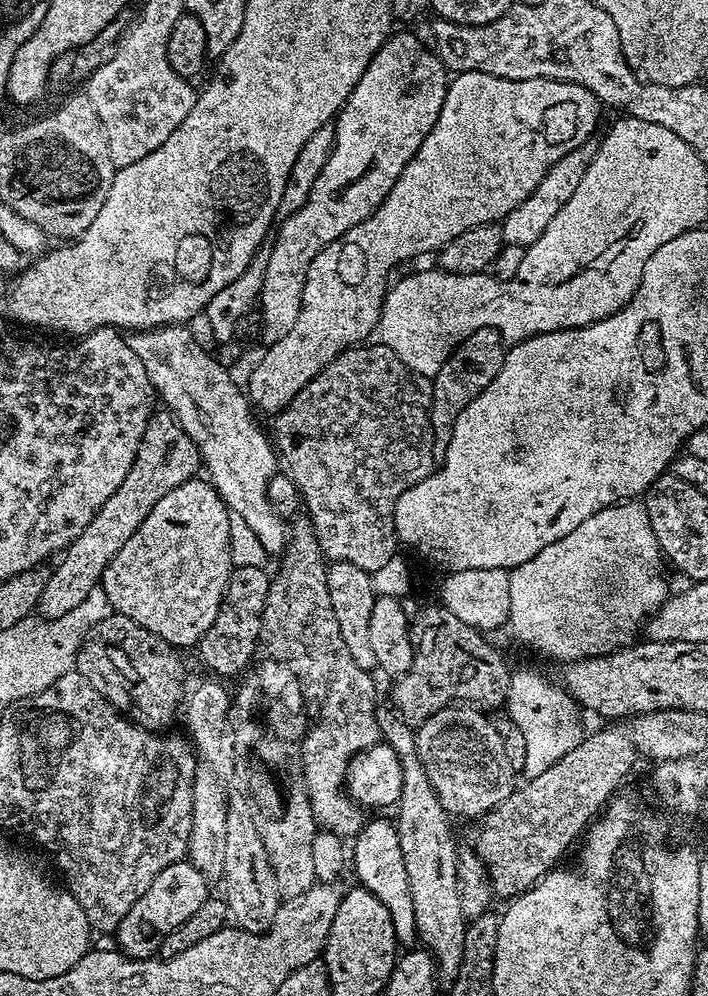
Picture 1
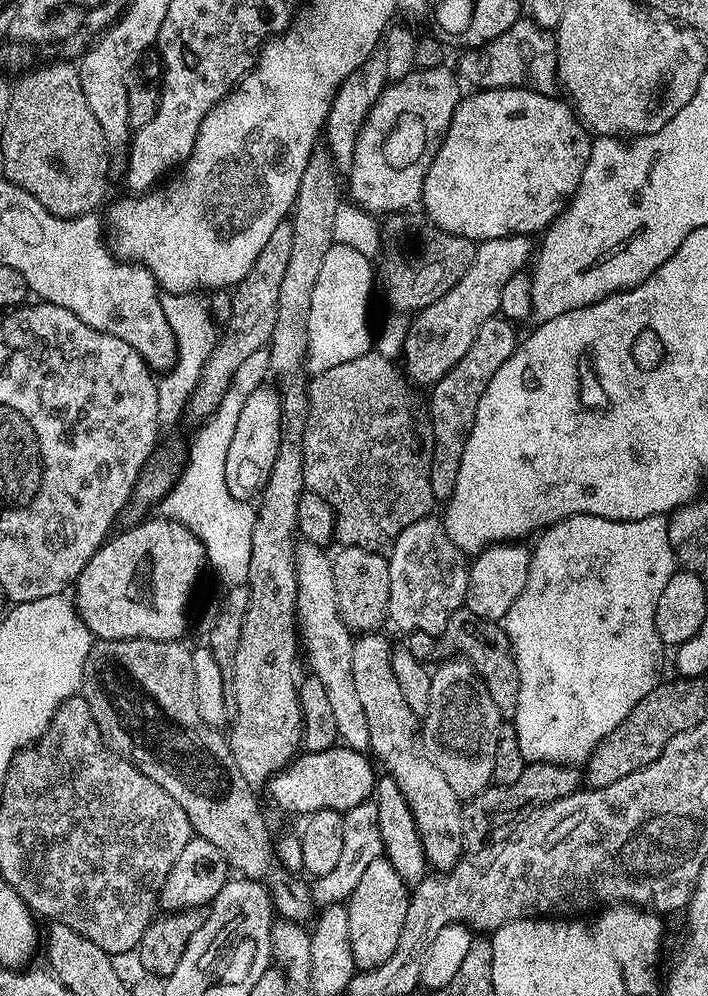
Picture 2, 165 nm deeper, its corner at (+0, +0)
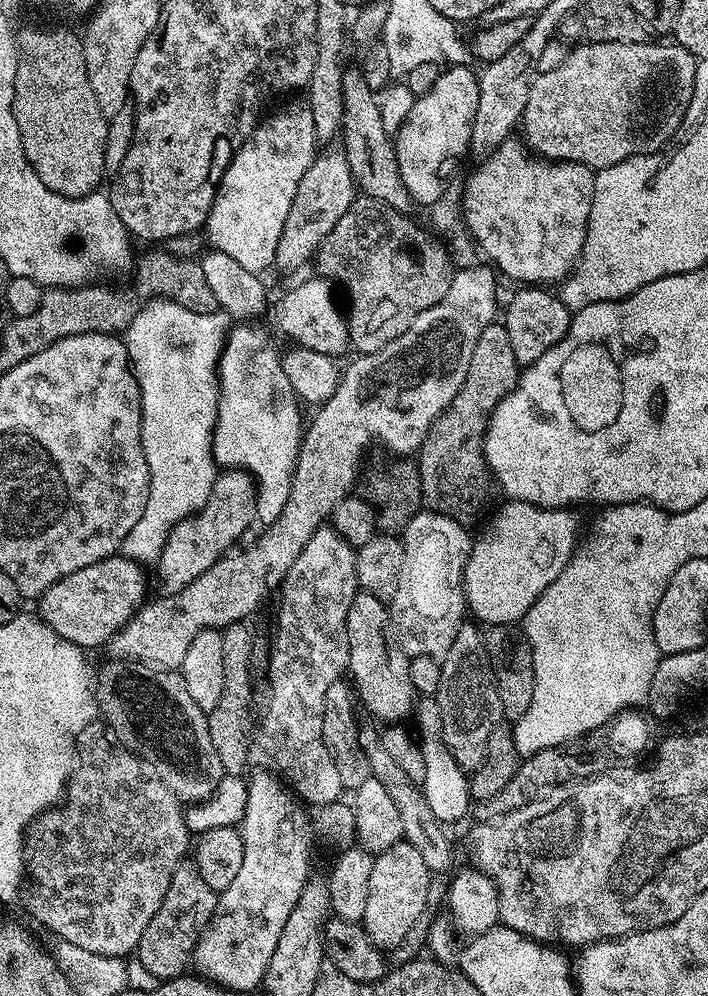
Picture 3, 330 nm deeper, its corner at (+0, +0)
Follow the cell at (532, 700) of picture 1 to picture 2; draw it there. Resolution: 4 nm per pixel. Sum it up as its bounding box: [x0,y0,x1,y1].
[502,516,678,766]

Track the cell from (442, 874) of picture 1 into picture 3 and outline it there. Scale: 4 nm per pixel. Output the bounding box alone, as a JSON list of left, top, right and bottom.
[346,591,414,725]

